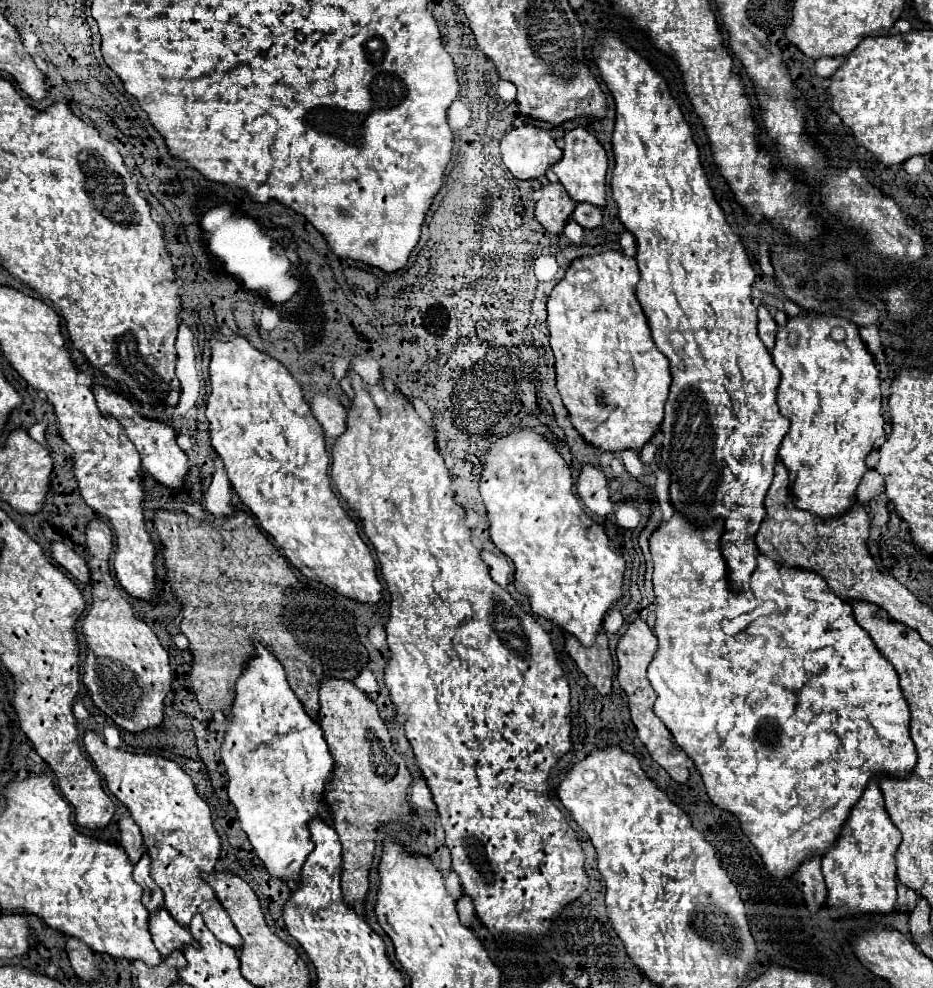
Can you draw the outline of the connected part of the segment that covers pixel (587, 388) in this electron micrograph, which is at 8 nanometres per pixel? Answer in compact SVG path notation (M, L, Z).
M609 250L595 258L573 260L565 278L553 288L547 300L547 324L555 354L559 394L575 430L585 442L603 452L639 452L659 430L663 406L669 394L669 360L665 360L665 356L653 344L645 312L635 294L637 282L637 262L627 258L623 252Z

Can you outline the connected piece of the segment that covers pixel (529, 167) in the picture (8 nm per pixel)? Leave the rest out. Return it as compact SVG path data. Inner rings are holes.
M533 124L511 128L501 140L503 162L517 180L537 180L563 156L547 130Z

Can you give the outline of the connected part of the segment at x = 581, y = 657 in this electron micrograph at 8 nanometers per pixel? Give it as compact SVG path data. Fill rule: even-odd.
M599 634L595 646L585 648L575 640L575 636L569 636L567 652L579 670L587 676L587 680L599 690L599 694L607 696L613 682L613 656L609 652L609 638L605 634Z

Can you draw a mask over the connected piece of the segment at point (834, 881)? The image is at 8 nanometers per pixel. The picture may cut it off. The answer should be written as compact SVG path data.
M871 782L857 806L851 810L851 816L845 822L841 836L821 860L825 884L829 890L827 906L831 906L833 918L849 918L861 914L891 914L893 910L897 910L897 844L901 844L901 832L897 832L897 828L889 820L879 784Z

